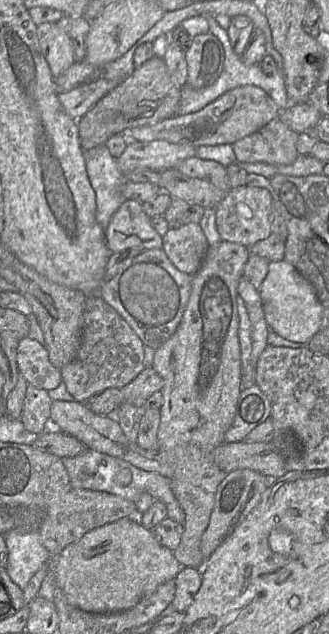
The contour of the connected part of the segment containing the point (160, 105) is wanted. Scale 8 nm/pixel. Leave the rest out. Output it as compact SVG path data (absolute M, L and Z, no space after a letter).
M153 57L102 97L84 116L77 120L83 151L103 145L112 135L131 128L156 124L177 115L182 87L170 77L165 62Z

